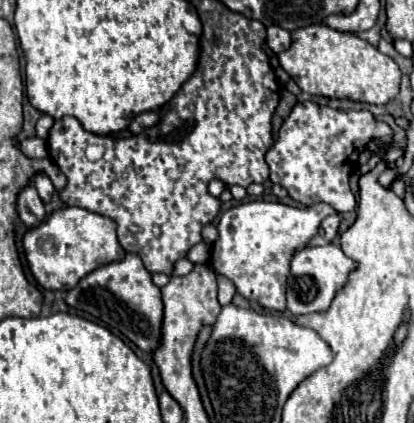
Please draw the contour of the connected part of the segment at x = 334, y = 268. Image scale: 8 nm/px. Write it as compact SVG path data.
M332 242L324 244L324 246L312 246L312 248L304 248L304 250L296 252L292 258L292 264L290 264L292 272L290 272L288 288L286 288L288 312L292 316L302 316L302 314L326 310L332 304L334 296L348 282L350 272L354 272L356 268L358 268L358 264L352 258L348 258L338 244L332 244Z

